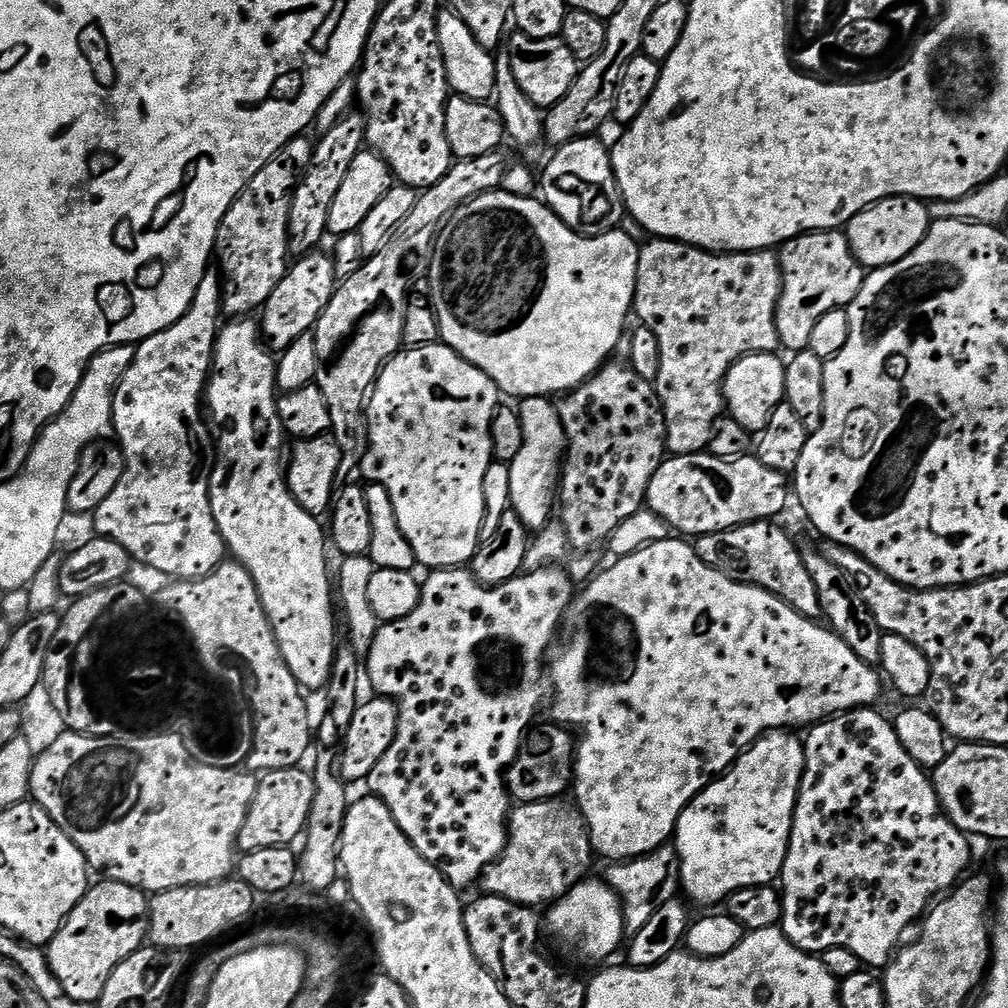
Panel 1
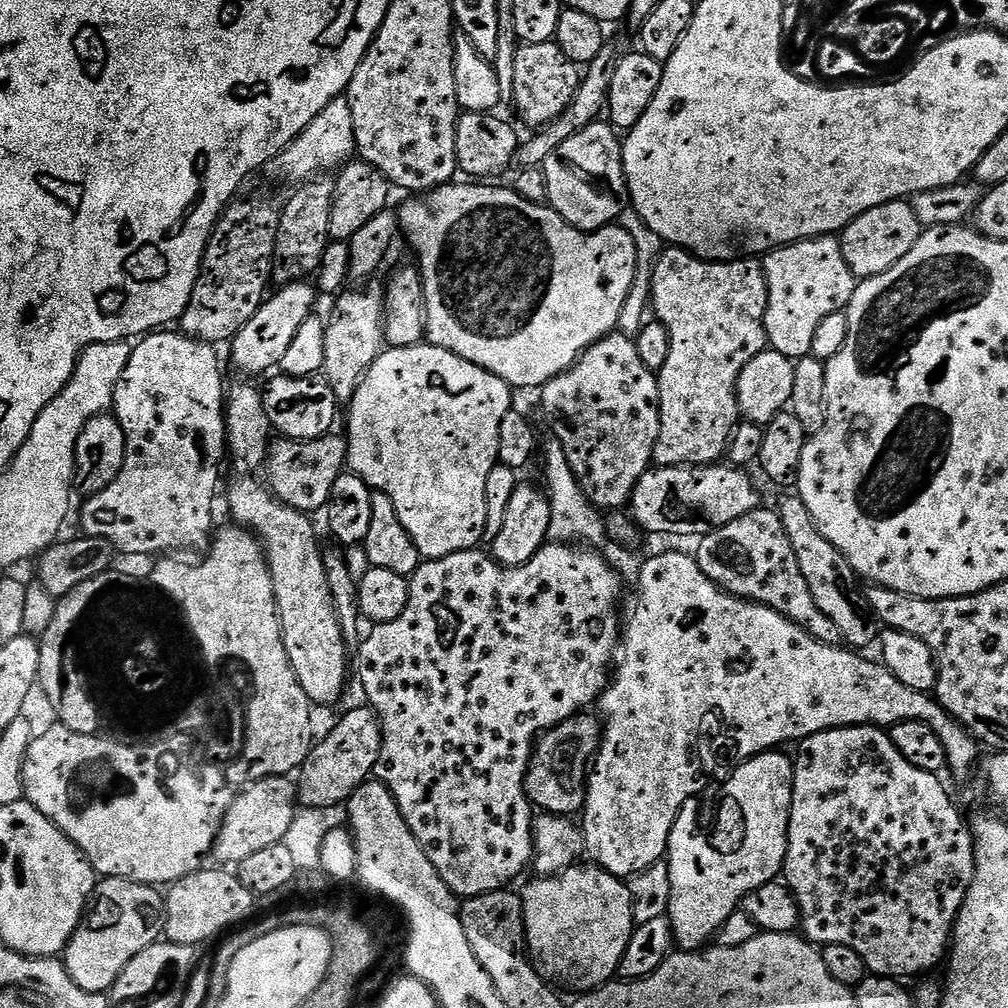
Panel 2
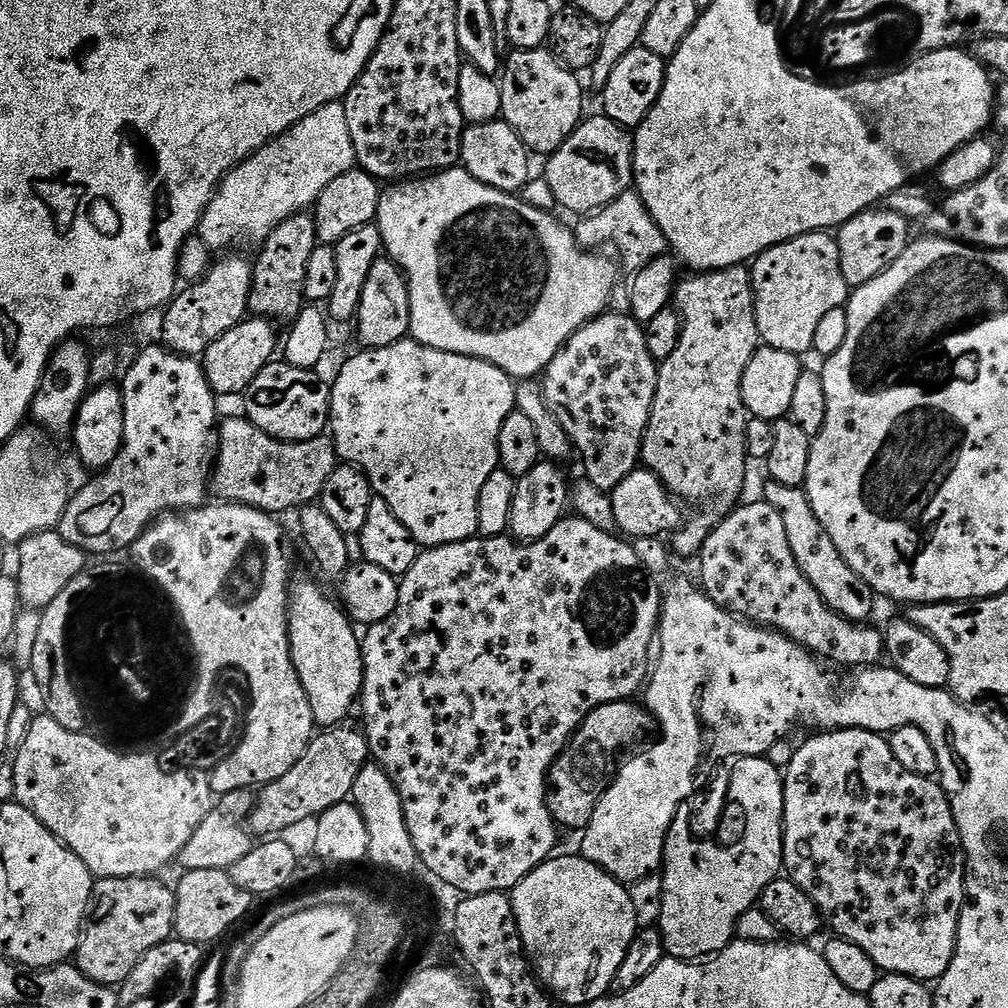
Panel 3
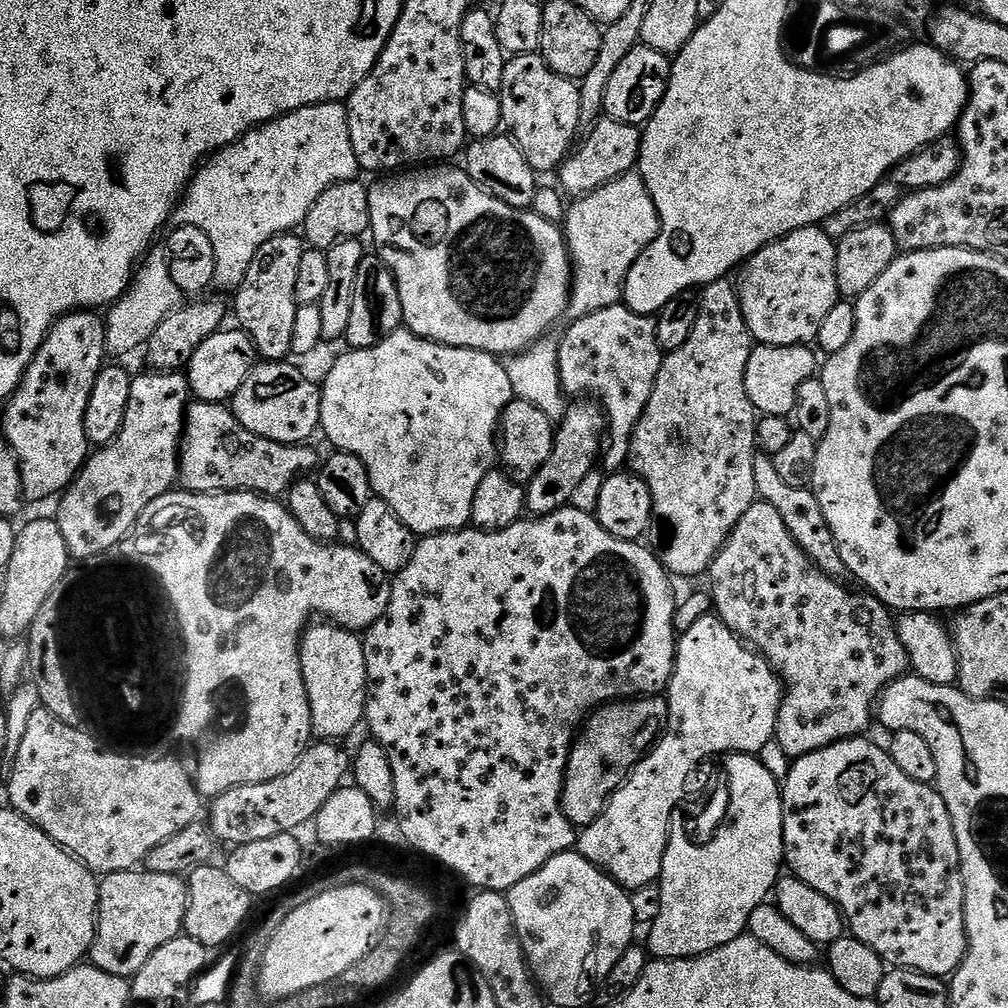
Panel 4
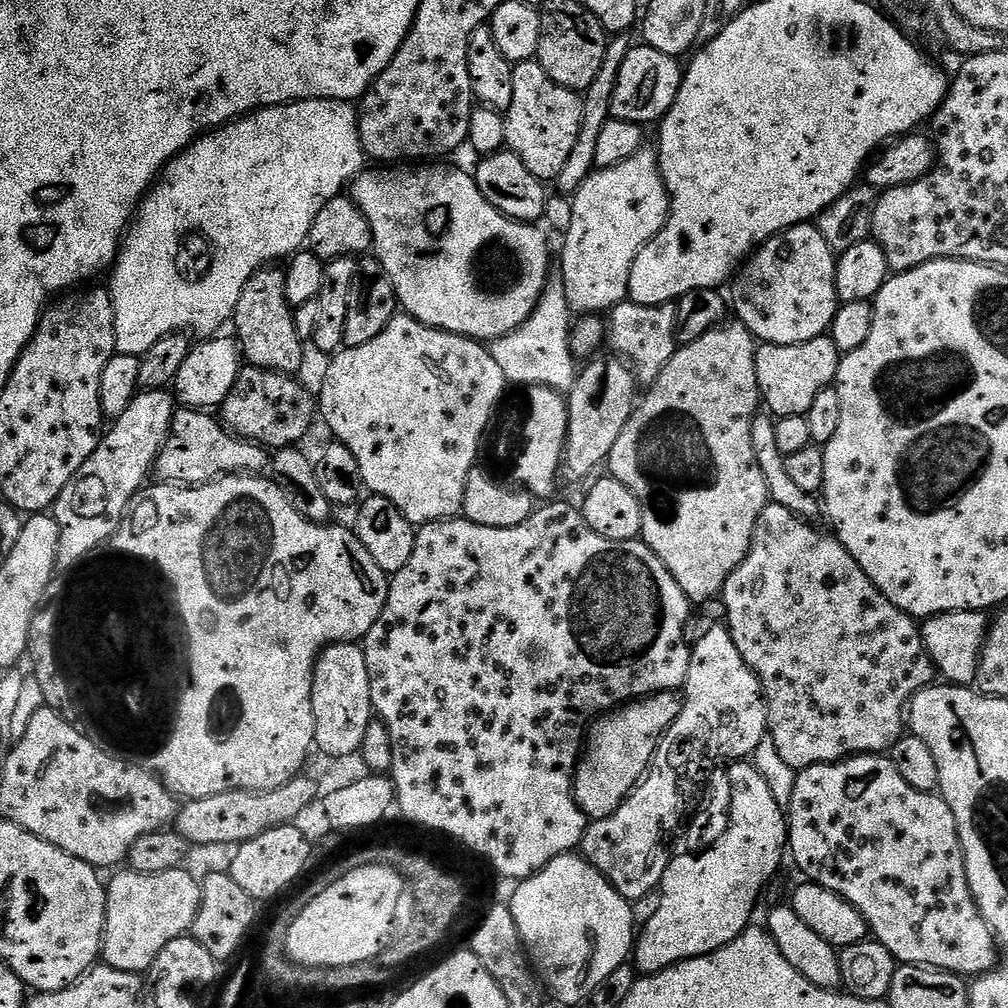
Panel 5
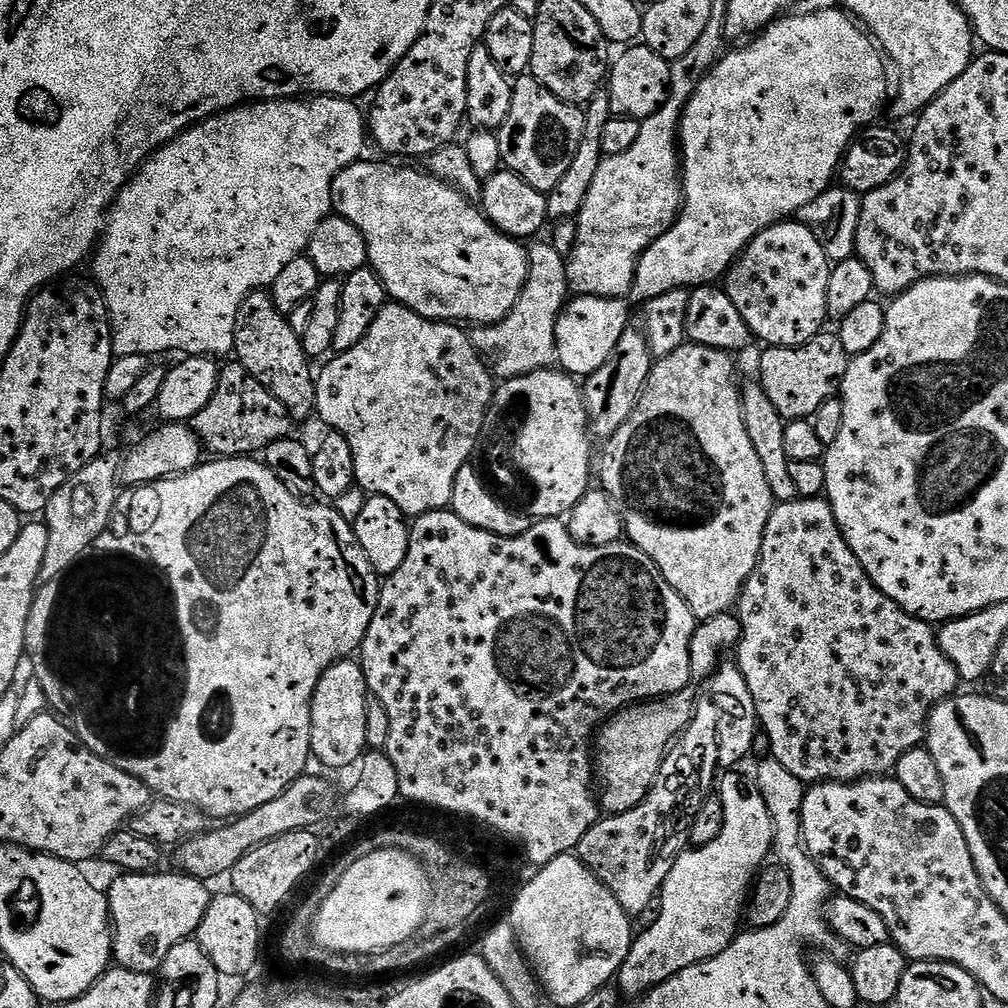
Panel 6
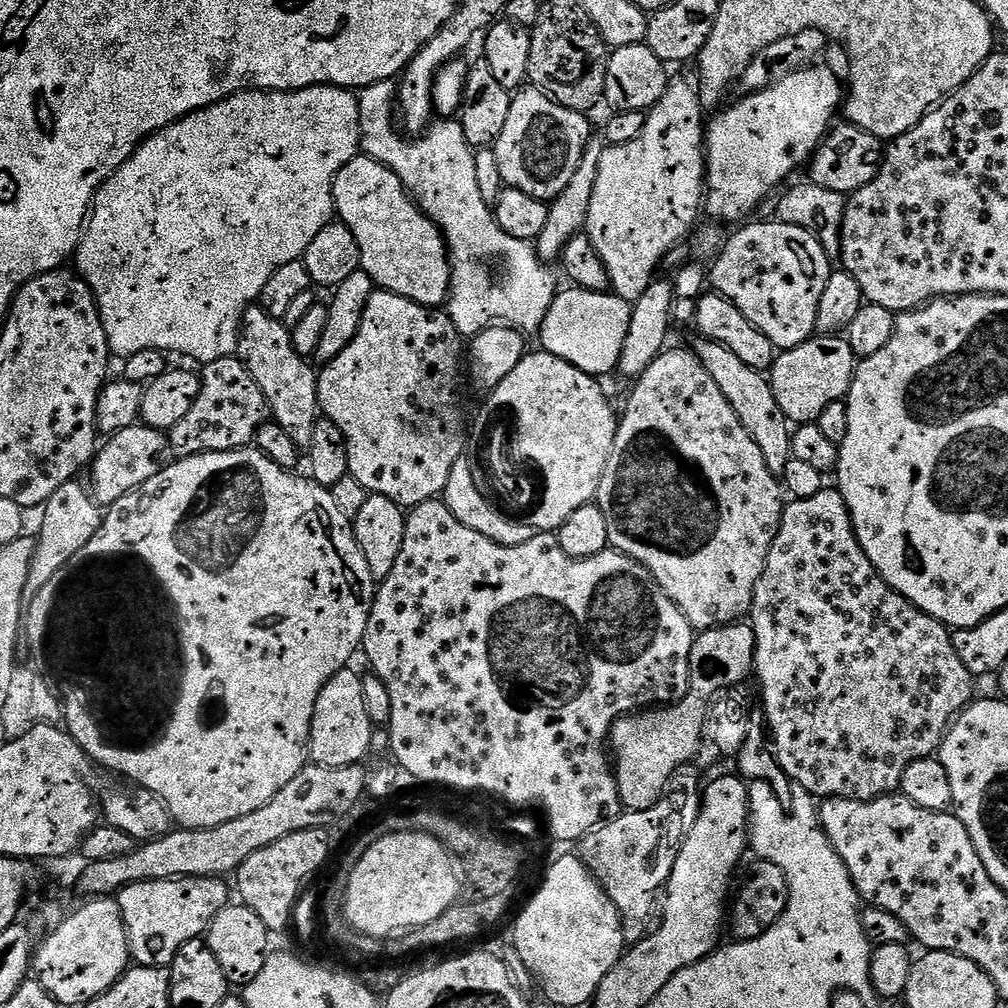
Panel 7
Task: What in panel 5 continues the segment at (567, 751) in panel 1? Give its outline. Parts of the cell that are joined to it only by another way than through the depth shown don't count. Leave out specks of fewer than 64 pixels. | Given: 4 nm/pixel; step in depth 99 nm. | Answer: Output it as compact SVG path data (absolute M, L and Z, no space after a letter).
M658 692L620 705L587 729L586 743L576 765L576 775L572 777L572 797L589 821L610 818L626 803L628 795L653 767L658 742L678 718L681 703L676 692Z

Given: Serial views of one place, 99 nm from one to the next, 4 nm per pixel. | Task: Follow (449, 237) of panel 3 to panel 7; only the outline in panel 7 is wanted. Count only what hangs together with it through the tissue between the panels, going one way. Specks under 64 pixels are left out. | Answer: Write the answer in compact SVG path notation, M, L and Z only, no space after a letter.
M391 183L385 188L368 184L357 196L352 196L350 189L341 187L335 201L339 223L354 234L360 251L360 267L370 274L377 289L410 298L427 308L439 309L447 301L452 277L444 235L408 195L407 188Z

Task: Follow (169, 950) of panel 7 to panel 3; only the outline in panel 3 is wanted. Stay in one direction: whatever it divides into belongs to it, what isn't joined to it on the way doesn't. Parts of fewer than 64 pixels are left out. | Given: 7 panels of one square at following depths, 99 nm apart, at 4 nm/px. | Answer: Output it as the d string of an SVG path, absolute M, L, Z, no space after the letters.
M131 876L130 878L97 879L94 884L94 911L90 923L83 929L80 945L74 953L75 967L94 982L109 986L119 986L135 973L144 955L154 946L169 943L176 927L176 894L171 887L151 876Z

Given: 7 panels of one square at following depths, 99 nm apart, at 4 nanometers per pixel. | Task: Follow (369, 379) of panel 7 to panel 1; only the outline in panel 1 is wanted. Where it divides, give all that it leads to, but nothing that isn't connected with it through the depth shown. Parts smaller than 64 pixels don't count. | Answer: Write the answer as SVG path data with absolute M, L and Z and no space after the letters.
M443 342L397 352L372 385L366 405L368 452L359 471L364 472L365 481L380 484L390 494L398 526L402 526L402 534L406 534L406 542L410 542L421 569L463 568L471 565L474 554L480 551L482 482L494 463L492 423L501 404L499 386Z

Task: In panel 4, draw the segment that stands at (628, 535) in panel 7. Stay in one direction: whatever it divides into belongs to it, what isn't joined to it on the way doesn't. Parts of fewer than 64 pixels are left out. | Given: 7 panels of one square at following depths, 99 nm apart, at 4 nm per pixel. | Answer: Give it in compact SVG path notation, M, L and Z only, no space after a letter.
M731 279L715 280L703 289L702 299L699 301L700 317L690 334L686 338L686 346L678 346L678 350L665 355L662 366L658 370L658 378L654 386L654 394L650 394L650 402L638 422L638 426L632 435L630 450L628 451L627 467L637 476L641 476L652 495L652 510L654 516L654 532L656 528L656 540L660 543L658 555L661 564L668 569L673 577L676 576L700 576L709 571L712 561L720 552L720 547L727 542L732 528L742 522L742 514L750 510L750 506L757 503L756 487L754 486L754 458L758 455L756 446L756 425L758 413L756 407L750 402L750 394L746 394L746 362L750 362L750 354L754 347L754 341L750 330L746 326L746 318L742 318L742 306L740 305L740 293Z

